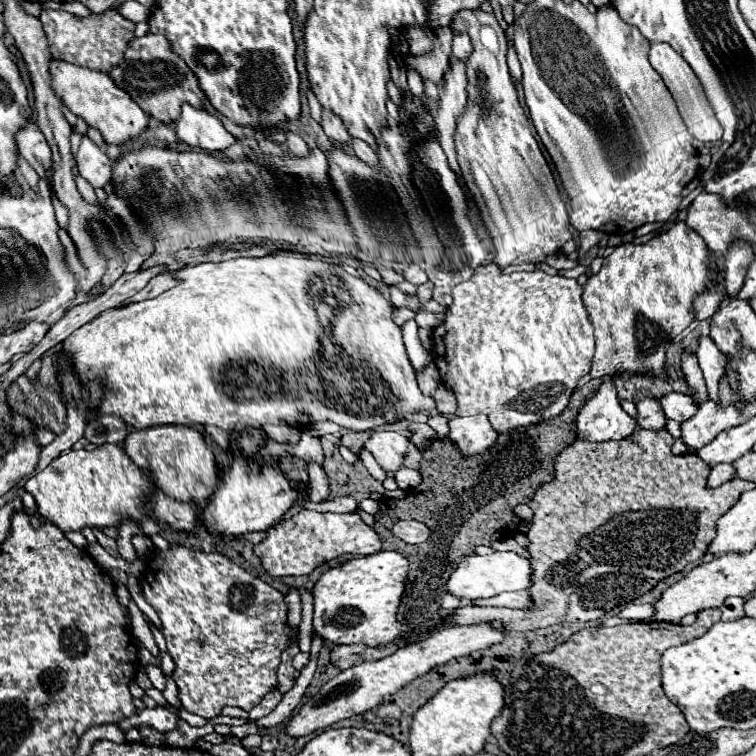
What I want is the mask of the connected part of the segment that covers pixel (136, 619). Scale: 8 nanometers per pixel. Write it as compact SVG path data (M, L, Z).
M133 600L129 602L129 612L131 612L131 620L133 620L133 628L131 628L133 636L137 638L137 642L141 646L145 646L151 654L155 654L159 658L159 648L157 648L157 644L153 640L153 634L151 634L151 630L147 628L147 624L143 620L143 612L139 612L139 608L137 608L137 604Z

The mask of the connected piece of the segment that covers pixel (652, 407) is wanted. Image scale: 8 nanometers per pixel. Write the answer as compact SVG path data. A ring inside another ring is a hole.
M646 397L636 403L637 415L635 419L641 428L647 430L661 430L667 424L665 417L658 401L655 398Z

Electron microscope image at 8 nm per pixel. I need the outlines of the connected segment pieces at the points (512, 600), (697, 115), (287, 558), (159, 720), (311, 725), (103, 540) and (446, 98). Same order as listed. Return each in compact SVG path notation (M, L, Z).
M519 590L519 592L503 592L499 596L493 598L485 598L485 600L475 600L477 606L505 606L505 608L531 608L533 600L529 590Z
M651 44L649 62L659 72L659 76L665 82L665 86L669 88L671 96L675 98L679 114L681 114L687 130L691 132L691 136L697 138L699 142L719 142L722 139L723 128L717 122L715 112L713 112L711 104L705 98L705 92L703 86L701 86L701 82L699 82L699 78L695 76L695 72L691 70L691 66L683 60L683 56L677 54L669 44Z
M299 510L293 518L279 522L267 530L267 538L253 546L265 572L273 578L283 576L305 576L325 562L343 554L375 554L381 550L381 540L373 528L369 528L359 514L321 514L315 510Z
M145 708L145 710L139 710L135 716L131 718L125 718L119 722L119 730L121 732L127 732L129 728L133 726L139 726L139 724L149 724L153 728L157 728L159 732L169 732L169 730L175 730L177 728L177 714L171 712L169 708Z
M499 622L489 624L473 624L473 626L457 626L457 628L443 628L429 636L423 642L409 644L405 648L399 648L391 656L385 656L381 660L363 662L359 666L353 666L349 670L343 670L333 680L329 680L313 698L309 698L303 708L289 720L287 734L289 736L307 736L321 728L327 728L343 718L351 718L357 714L363 714L367 710L375 710L379 704L383 704L391 694L395 694L399 688L415 680L417 676L425 674L427 670L449 662L459 656L467 656L475 650L485 650L495 642L501 642L505 634L501 632Z
M95 528L93 530L95 532L95 538L97 538L97 542L111 554L111 556L119 556L119 550L117 550L117 542L113 540L113 538L109 538L107 534L103 534L103 530L99 530L99 528Z
M457 60L453 68L447 70L445 84L441 88L441 98L437 104L437 112L433 114L437 120L439 130L439 144L449 160L449 168L457 172L457 180L461 180L461 168L457 164L457 152L453 144L453 132L455 132L455 120L465 110L465 60Z

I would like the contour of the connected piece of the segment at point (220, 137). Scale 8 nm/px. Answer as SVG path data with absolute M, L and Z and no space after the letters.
M183 104L175 128L181 142L207 152L221 152L235 144L235 136L225 130L217 116L209 114L207 110L197 110L189 104Z

